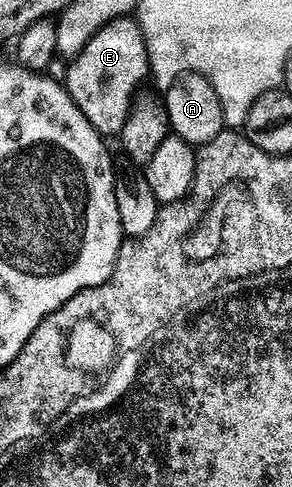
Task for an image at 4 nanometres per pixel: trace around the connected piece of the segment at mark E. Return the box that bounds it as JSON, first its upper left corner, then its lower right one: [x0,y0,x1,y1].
[66,16,150,135]

